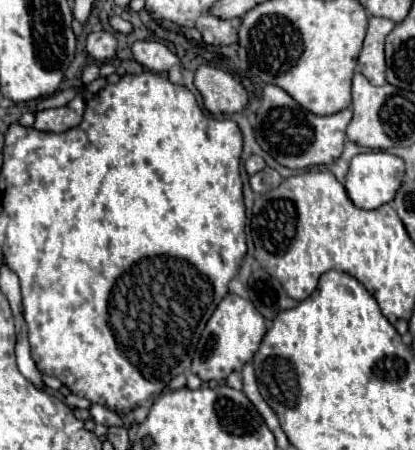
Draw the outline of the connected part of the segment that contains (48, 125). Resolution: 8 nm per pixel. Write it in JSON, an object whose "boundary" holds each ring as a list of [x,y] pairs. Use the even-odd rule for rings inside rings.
{"boundary":[[[79,91],[75,99],[69,101],[65,107],[39,111],[35,119],[35,129],[61,133],[61,131],[77,127],[83,119],[83,113],[85,113],[85,97],[83,97],[83,91]]]}

